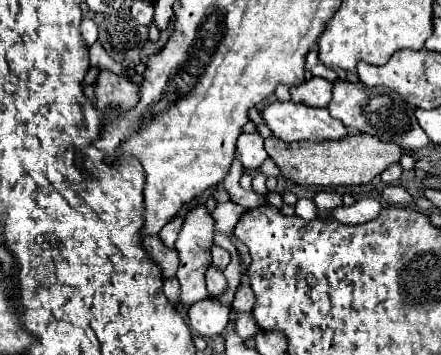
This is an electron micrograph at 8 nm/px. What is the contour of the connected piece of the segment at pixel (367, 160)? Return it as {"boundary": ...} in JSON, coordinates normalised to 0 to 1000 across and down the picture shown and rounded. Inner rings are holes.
{"boundary":[[[791,380],[778,397],[678,397],[646,403],[628,386],[601,392],[601,420],[610,442],[633,470],[646,504],[660,504],[673,521],[732,521],[732,527],[769,527],[769,521],[828,521],[846,510],[868,476],[900,459],[918,425],[896,403],[868,403],[841,380]]]}

